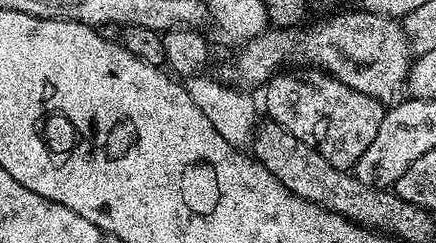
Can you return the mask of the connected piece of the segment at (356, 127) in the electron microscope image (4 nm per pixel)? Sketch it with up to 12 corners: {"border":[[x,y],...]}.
{"border":[[325,70],[266,83],[269,121],[349,171],[383,103]]}

